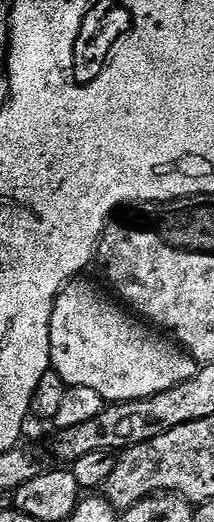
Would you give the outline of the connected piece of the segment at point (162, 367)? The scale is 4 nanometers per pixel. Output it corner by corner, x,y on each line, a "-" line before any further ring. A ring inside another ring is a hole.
84,277
73,279
60,290
54,313
50,317
50,367
58,373
58,377
62,377
64,383
69,387
94,389
109,404
113,404
129,403
135,399
166,393
178,383
190,381
190,377
196,375
198,364
183,347
153,329
147,322
141,321
135,314
129,313
115,298
112,299
107,299
94,284
87,283

